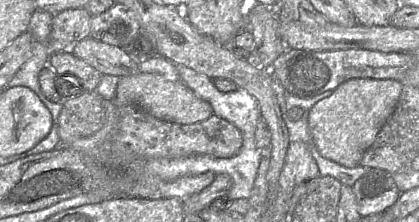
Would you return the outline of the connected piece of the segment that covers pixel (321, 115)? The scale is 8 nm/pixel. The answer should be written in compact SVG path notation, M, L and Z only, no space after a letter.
M354 78L308 110L308 127L319 154L339 165L354 168L393 113L402 83L393 79Z

